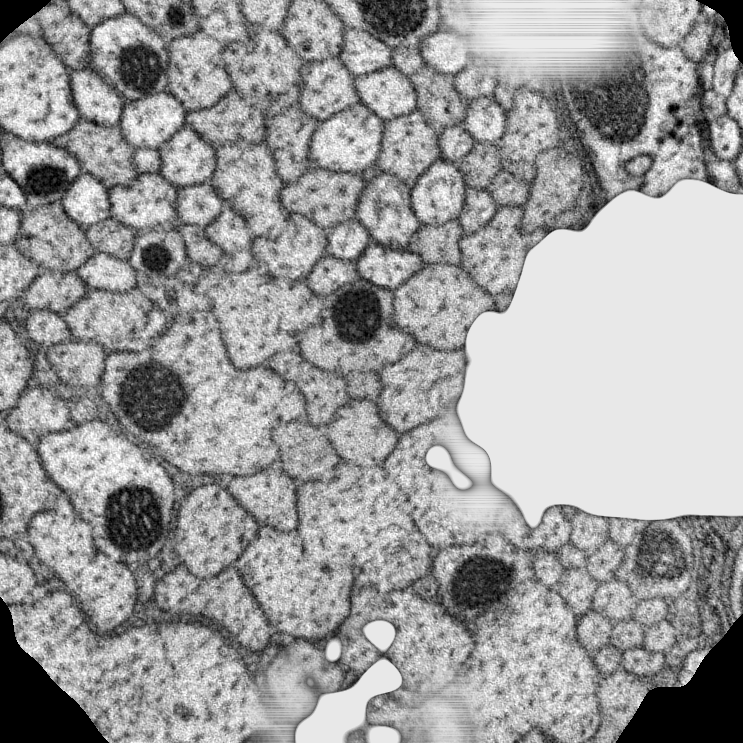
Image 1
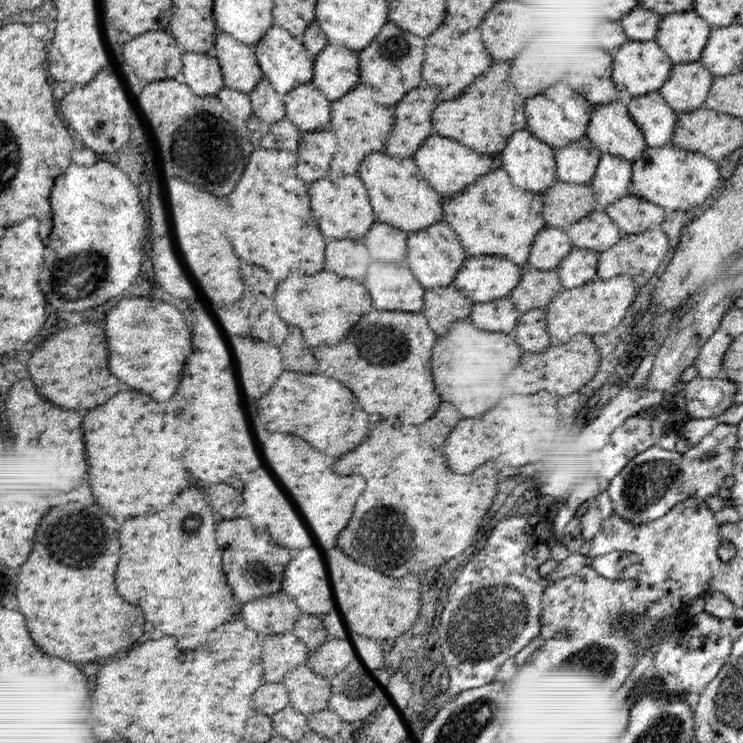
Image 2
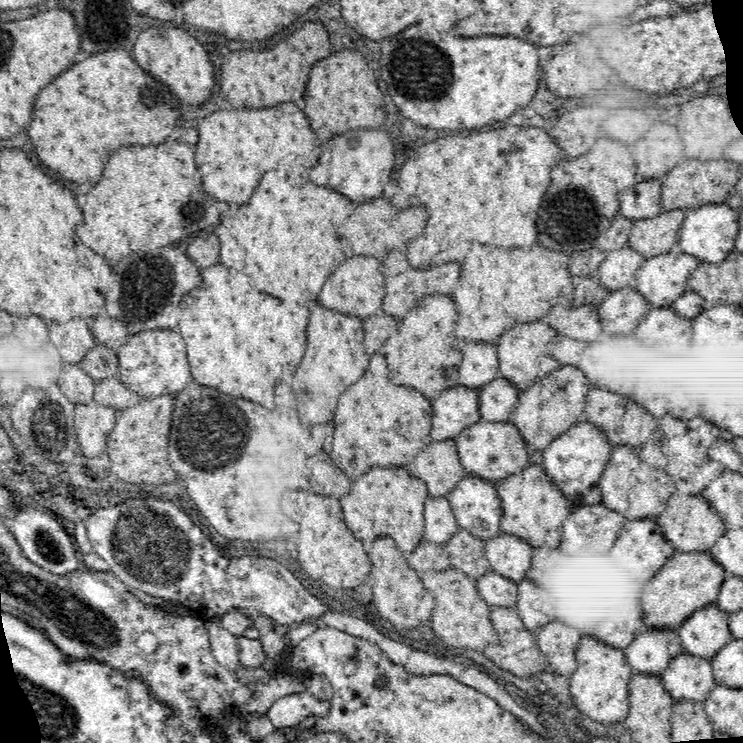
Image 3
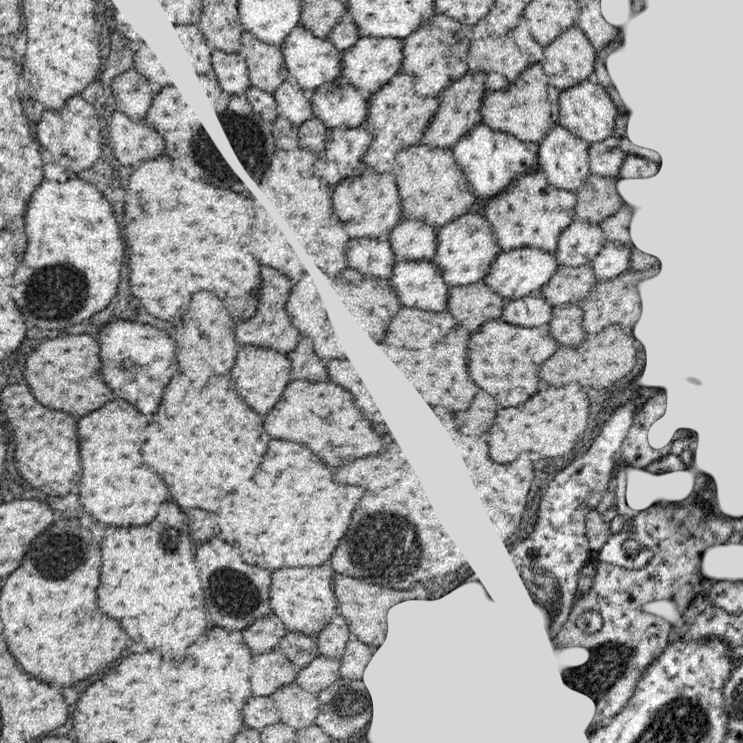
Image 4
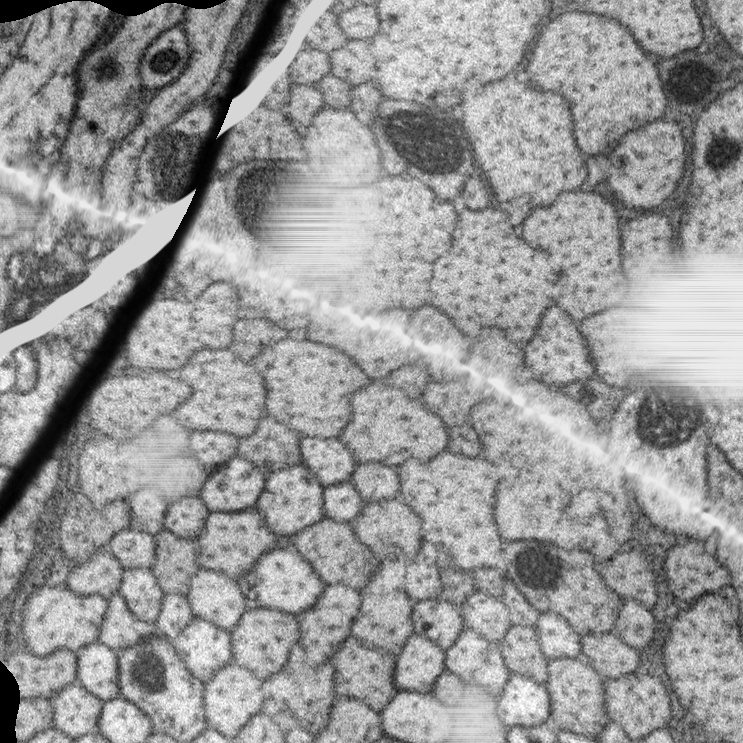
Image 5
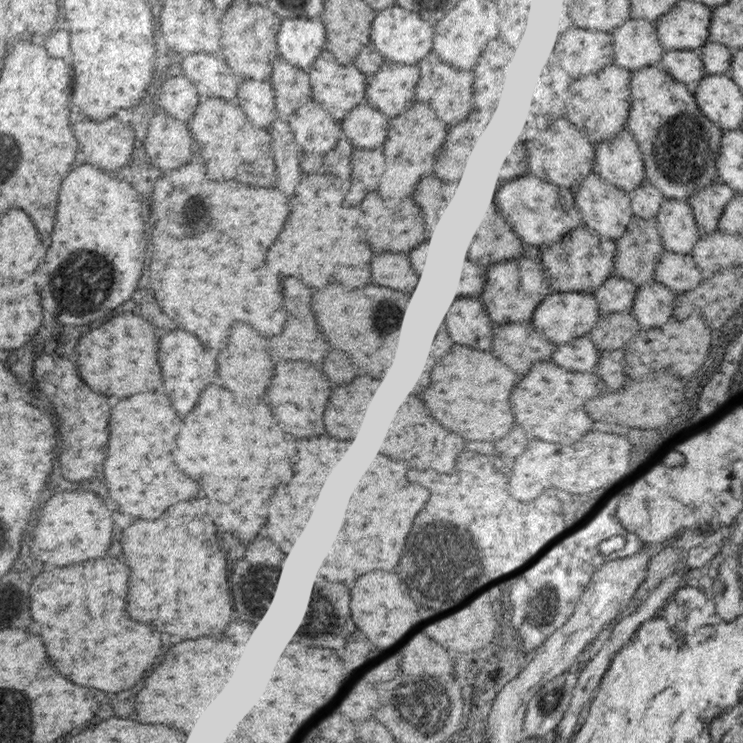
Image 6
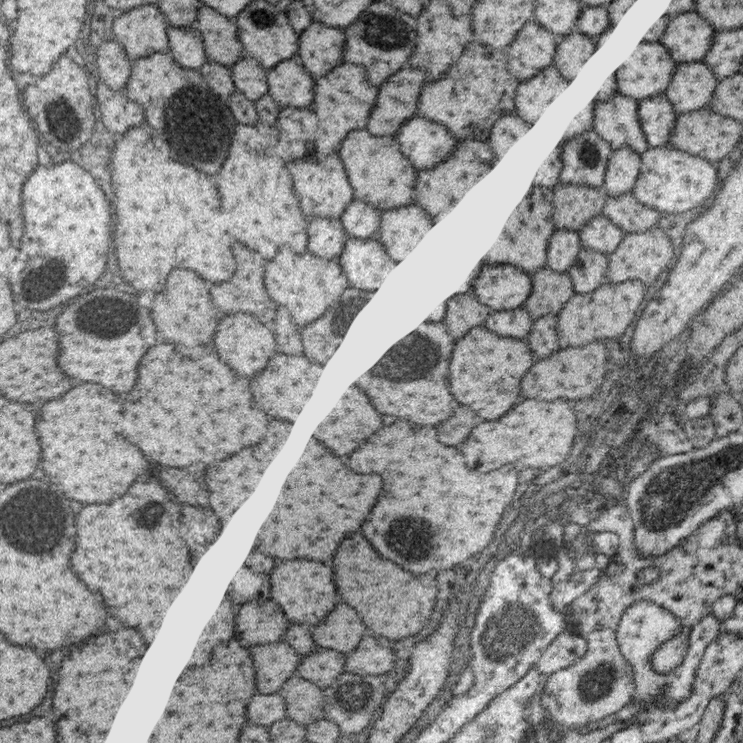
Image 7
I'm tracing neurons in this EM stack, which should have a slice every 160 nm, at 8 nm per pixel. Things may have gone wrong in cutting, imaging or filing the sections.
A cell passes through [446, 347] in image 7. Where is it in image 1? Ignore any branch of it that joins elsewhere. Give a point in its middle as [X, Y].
[441, 304]

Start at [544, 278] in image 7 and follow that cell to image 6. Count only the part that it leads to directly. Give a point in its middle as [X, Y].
[612, 332]

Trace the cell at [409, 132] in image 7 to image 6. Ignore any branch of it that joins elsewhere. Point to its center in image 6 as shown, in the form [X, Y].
[539, 213]

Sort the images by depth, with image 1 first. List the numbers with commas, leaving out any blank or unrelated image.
1, 6, 5, 3, 4, 2, 7

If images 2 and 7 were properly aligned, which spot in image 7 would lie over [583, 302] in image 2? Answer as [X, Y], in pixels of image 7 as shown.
[603, 310]

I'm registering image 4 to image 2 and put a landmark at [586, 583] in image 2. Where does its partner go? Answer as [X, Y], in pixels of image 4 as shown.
[604, 575]

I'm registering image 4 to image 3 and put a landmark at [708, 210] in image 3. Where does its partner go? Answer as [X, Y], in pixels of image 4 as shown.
[257, 15]

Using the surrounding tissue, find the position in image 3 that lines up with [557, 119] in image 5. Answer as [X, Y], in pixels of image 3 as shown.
[127, 167]

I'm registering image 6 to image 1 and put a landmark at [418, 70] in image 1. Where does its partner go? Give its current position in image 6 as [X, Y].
[655, 225]

